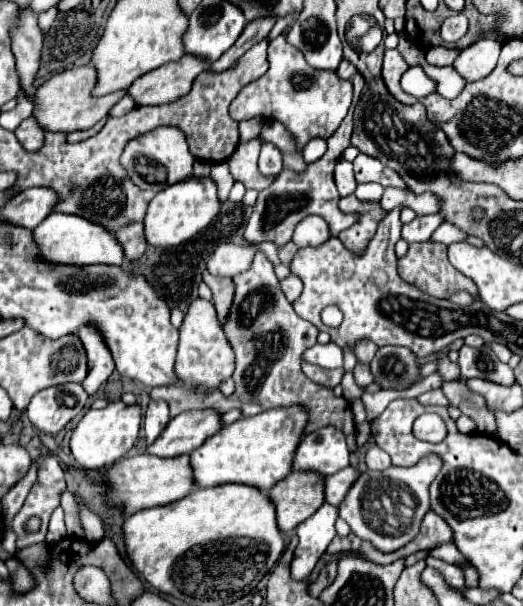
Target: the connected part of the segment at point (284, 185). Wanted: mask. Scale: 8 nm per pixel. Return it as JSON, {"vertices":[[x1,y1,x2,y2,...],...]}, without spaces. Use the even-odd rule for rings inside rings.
{"vertices":[[346,58,340,62,336,72,338,72,338,76,348,78,353,84,353,101,348,116,342,120,340,128,328,138,328,150,320,160,310,162,306,166,306,170,302,170,300,174,284,166,284,170,276,176,276,180,258,194,258,200,252,208,252,216,250,216,250,220,246,224,246,230,244,230,244,240,246,242,250,242,250,244,272,242,276,248,282,248,284,244,290,242,294,224,308,214,322,216,328,222,328,228,330,228,332,236,338,236,340,230,350,228,350,214,342,214,338,210,338,190,336,190,336,184,334,184,334,166,336,166,338,158,342,156,342,152,350,146,350,138,352,138,352,130,354,130,352,112,355,110,366,82,364,82,362,74,356,70,356,66,352,62,348,62]]}

